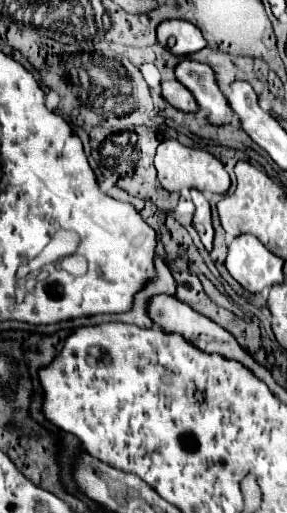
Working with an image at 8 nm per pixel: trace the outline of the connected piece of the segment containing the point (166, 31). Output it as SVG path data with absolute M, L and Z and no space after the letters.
M167 19L157 25L157 41L175 55L191 55L207 45L193 23L175 19Z

